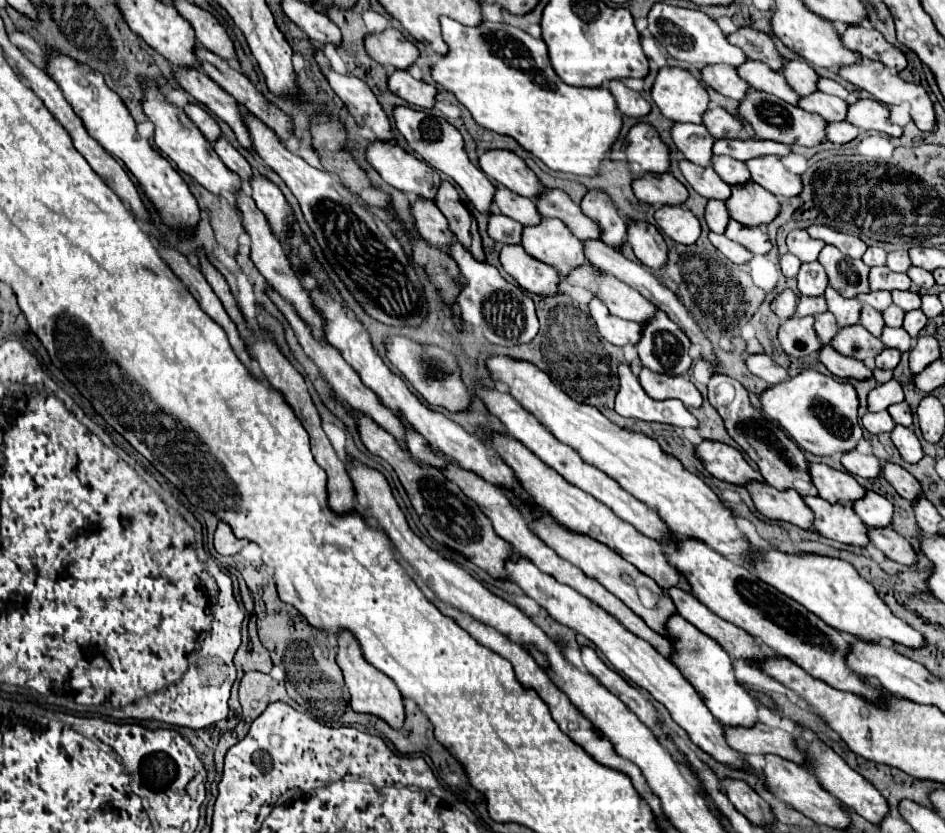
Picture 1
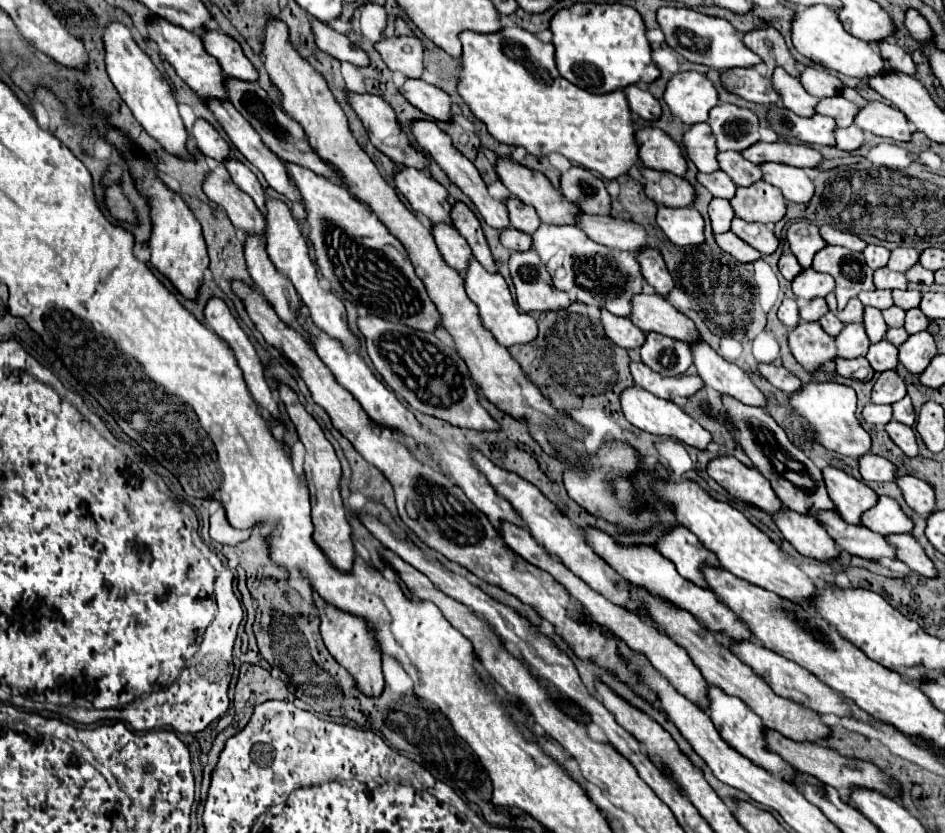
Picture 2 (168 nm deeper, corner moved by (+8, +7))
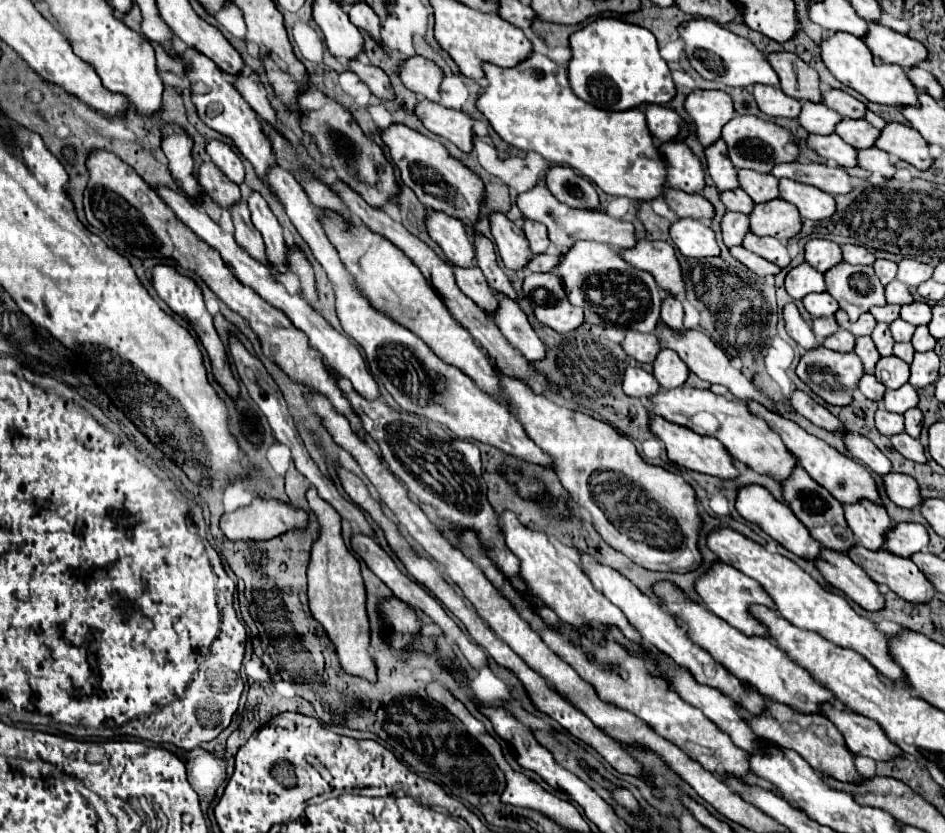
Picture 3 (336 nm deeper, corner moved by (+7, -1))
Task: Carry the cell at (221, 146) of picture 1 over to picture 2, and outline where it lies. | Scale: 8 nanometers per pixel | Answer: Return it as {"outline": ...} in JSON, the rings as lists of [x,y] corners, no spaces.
{"outline":[[[226,158],[224,166],[230,172],[234,184],[240,190],[244,190],[246,194],[250,194],[252,200],[256,202],[256,206],[260,206],[260,210],[264,214],[264,202],[266,202],[266,198],[264,198],[264,192],[262,192],[262,186],[260,186],[258,178],[250,172],[250,168],[246,168],[238,158]]]}

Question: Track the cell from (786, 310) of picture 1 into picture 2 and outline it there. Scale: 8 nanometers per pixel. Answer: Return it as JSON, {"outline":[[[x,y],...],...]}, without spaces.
{"outline":[[[784,298],[784,302],[782,302],[780,308],[778,308],[778,318],[780,318],[782,324],[788,326],[788,330],[792,330],[792,326],[796,326],[796,324],[800,322],[796,300],[792,300],[792,298]]]}

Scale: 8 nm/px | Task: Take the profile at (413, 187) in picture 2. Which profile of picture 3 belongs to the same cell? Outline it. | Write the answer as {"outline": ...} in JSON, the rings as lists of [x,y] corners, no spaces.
{"outline":[[[427,212],[427,230],[429,236],[441,246],[447,256],[447,262],[461,268],[471,268],[475,262],[473,242],[467,238],[465,228],[455,218],[447,214]]]}

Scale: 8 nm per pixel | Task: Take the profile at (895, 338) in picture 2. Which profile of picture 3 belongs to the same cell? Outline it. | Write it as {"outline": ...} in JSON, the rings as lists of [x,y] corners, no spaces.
{"outline":[[[907,342],[907,344],[895,344],[893,352],[895,352],[895,356],[901,358],[903,362],[907,362],[907,364],[913,362],[913,354],[915,354],[915,350],[913,350],[913,346],[911,346],[909,342]]]}

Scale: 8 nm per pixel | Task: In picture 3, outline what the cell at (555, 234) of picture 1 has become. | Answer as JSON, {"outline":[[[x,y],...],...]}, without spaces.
{"outline":[[[577,242],[569,254],[561,256],[555,274],[563,278],[565,292],[575,306],[585,310],[585,322],[599,326],[615,326],[621,330],[637,330],[641,334],[653,332],[659,324],[659,310],[663,292],[649,272],[637,270],[623,260],[623,256],[609,244]]]}

